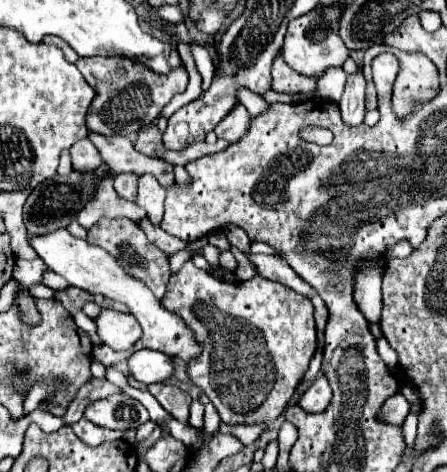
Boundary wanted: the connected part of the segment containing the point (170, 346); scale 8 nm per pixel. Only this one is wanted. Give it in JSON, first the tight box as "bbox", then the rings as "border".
{"bbox":[28,228,200,375],"border":[[[60,228],[56,232],[50,232],[50,234],[44,234],[44,236],[28,236],[28,244],[44,260],[44,264],[48,268],[52,268],[56,274],[64,276],[68,280],[68,284],[78,286],[82,290],[88,290],[90,294],[104,294],[112,300],[118,300],[118,302],[126,304],[130,308],[130,312],[138,318],[144,334],[132,348],[126,350],[126,352],[112,352],[112,350],[106,350],[106,348],[98,348],[94,352],[94,358],[98,362],[102,362],[104,366],[112,366],[127,375],[129,356],[144,348],[160,350],[160,352],[166,352],[170,356],[180,356],[182,360],[190,360],[190,358],[196,356],[196,352],[200,352],[192,332],[186,328],[186,324],[182,324],[182,318],[178,318],[176,314],[162,308],[162,302],[158,298],[154,298],[154,294],[140,280],[134,280],[126,272],[122,272],[116,258],[112,258],[102,248],[92,246],[86,240],[74,238],[66,228]]]}

